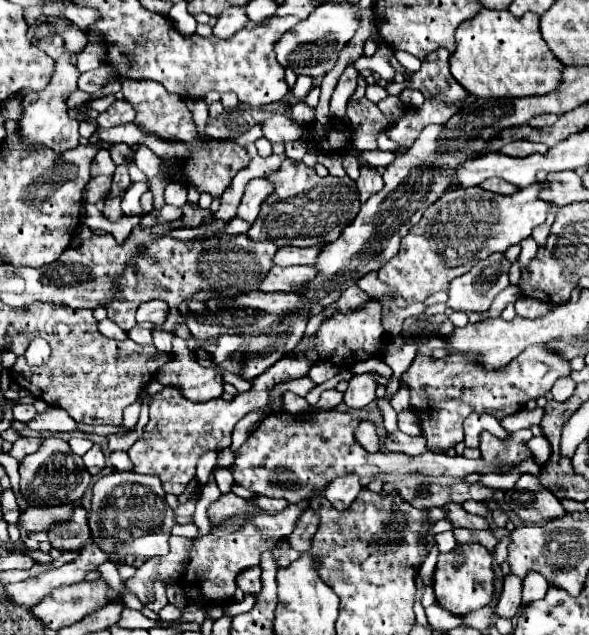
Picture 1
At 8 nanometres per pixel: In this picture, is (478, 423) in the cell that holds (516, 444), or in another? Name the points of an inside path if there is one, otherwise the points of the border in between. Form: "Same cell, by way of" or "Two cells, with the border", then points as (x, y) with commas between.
Two cells, with the border (478, 448), (478, 446), (480, 445), (480, 436), (484, 432), (489, 432), (492, 436), (495, 436), (500, 440), (507, 440), (511, 436), (511, 433)

